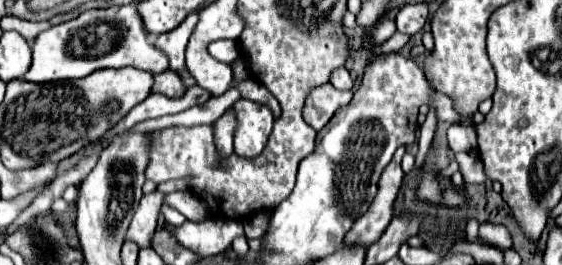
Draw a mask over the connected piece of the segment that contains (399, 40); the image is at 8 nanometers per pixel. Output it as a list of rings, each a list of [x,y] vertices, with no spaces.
[[[396,32],[388,41],[374,48],[373,53],[398,52],[408,43],[409,39],[409,35],[404,35],[403,33]]]

